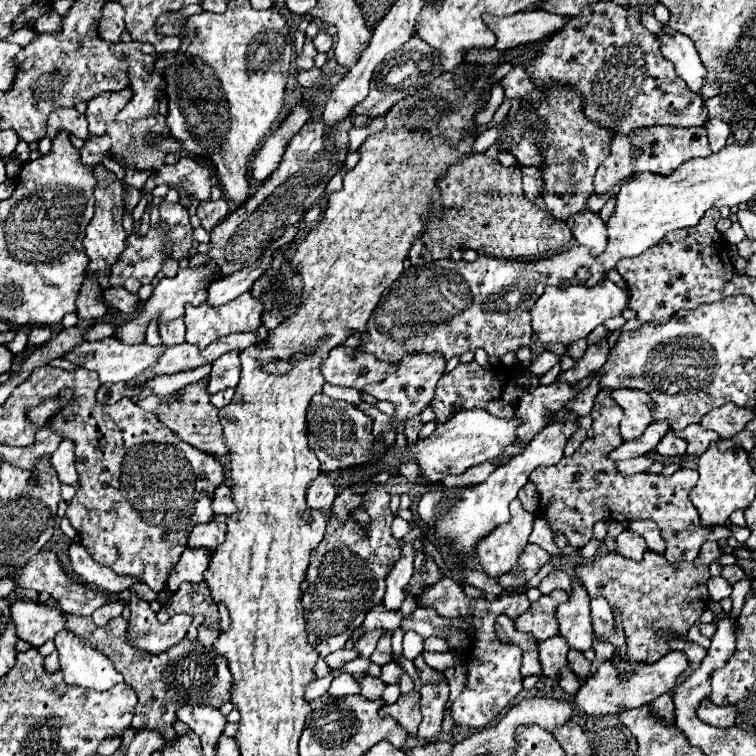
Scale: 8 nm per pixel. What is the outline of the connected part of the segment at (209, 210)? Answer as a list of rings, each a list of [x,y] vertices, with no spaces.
[[[224,197],[218,201],[204,201],[198,205],[196,215],[200,217],[202,227],[206,231],[212,231],[212,227],[216,227],[228,215],[228,201]]]

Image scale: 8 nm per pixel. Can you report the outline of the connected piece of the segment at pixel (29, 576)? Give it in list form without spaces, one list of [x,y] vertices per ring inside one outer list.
[[[46,549],[44,551],[38,551],[24,567],[20,567],[16,573],[12,573],[12,577],[14,577],[14,585],[18,585],[18,587],[34,589],[38,593],[40,591],[50,593],[58,601],[58,605],[62,607],[62,611],[64,613],[70,613],[70,615],[92,615],[98,607],[102,607],[102,605],[106,605],[110,601],[106,593],[102,593],[98,589],[90,589],[90,587],[74,581],[64,571],[64,567],[60,565],[56,553],[54,551],[46,551]]]

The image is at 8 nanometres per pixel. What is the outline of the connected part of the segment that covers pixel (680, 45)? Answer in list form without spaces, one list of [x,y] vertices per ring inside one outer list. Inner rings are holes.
[[[664,27],[658,33],[658,41],[662,55],[674,63],[676,73],[686,81],[690,91],[700,91],[704,87],[704,65],[692,39],[680,31]]]

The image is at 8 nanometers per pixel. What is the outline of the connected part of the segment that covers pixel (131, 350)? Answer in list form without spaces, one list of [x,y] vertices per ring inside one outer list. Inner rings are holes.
[[[108,337],[108,339],[102,339],[102,341],[94,341],[94,343],[80,343],[78,347],[70,349],[64,359],[68,359],[70,363],[82,367],[82,369],[88,369],[88,371],[96,371],[98,373],[98,379],[100,383],[120,383],[120,381],[130,381],[134,379],[136,375],[140,375],[140,371],[144,371],[146,367],[152,367],[152,363],[156,363],[156,359],[162,355],[166,347],[164,345],[158,345],[158,347],[152,347],[152,345],[126,345],[126,343],[120,343],[116,341],[114,337]]]

